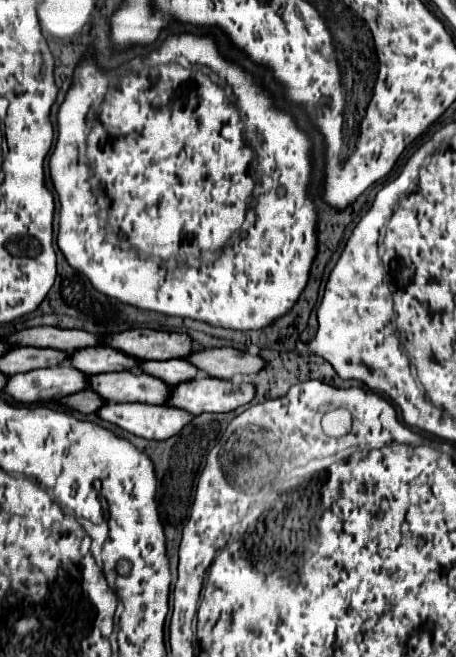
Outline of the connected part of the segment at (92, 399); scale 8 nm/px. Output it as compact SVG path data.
M87 389L87 391L79 391L79 393L75 393L75 395L63 397L63 399L59 399L59 403L61 403L63 407L69 407L69 409L79 411L79 413L83 413L83 415L89 415L89 413L95 413L105 401L103 401L97 393L93 393L91 389Z

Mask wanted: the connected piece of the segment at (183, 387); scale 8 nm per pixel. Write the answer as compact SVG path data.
M195 377L175 385L167 407L183 409L191 415L199 413L227 413L241 405L251 403L255 397L255 387L251 383L233 385L231 381L213 379L213 377Z

